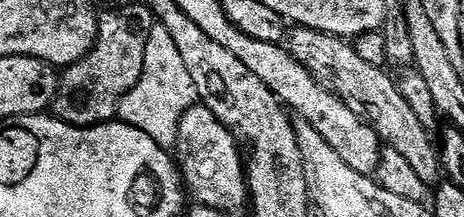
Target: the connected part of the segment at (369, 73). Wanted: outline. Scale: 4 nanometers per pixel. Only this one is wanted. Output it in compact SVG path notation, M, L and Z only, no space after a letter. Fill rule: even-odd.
M293 27L287 33L286 47L295 60L302 62L302 66L309 68L317 80L327 84L336 95L342 98L342 102L346 102L346 106L350 106L350 110L354 110L354 114L358 114L363 118L379 134L381 141L387 147L393 148L398 154L402 154L407 163L411 165L411 169L414 170L415 174L418 174L418 178L424 184L436 186L441 183L442 165L437 145L435 143L432 145L428 141L429 133L418 122L414 110L410 110L410 106L402 98L397 81L395 79L391 80L384 68L372 66L365 59L361 59L355 52L353 45L345 37L328 36L324 32L319 32L313 28Z

